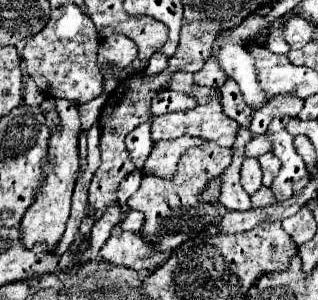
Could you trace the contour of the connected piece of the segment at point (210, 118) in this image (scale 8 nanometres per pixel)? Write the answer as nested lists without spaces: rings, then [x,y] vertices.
[[[212,96],[206,104],[196,106],[186,112],[172,112],[154,118],[152,140],[172,140],[180,136],[198,136],[204,140],[214,140],[220,146],[232,148],[236,138],[238,122],[222,114],[220,96]]]

